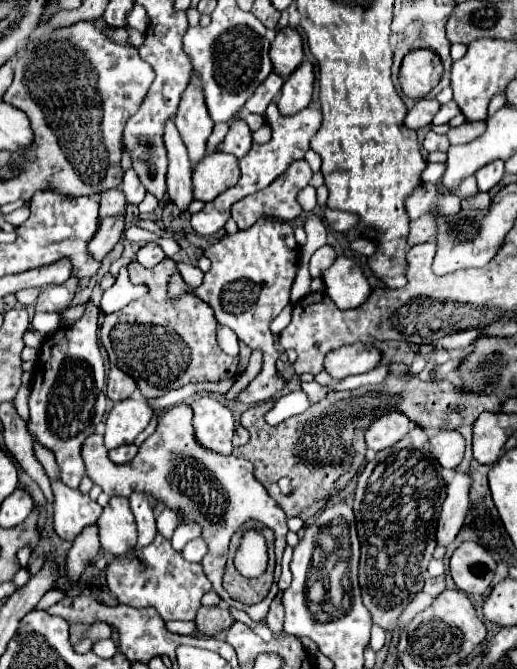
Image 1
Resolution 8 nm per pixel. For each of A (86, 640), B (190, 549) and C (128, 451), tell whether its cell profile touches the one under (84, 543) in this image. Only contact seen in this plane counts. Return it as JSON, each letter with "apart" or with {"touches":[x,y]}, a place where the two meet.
{"A":"apart","B":"apart","C":"apart"}

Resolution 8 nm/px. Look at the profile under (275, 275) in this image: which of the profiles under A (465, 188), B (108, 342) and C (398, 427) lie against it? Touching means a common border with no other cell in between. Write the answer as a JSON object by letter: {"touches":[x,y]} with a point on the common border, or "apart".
{"A":"apart","B":{"touches":[192,294]},"C":"apart"}

